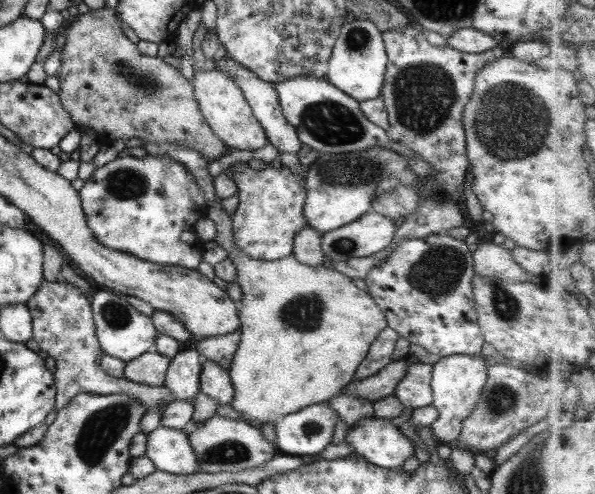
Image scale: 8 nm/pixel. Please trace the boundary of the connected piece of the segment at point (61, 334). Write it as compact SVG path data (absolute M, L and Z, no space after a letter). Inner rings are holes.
M42 280L37 292L29 297L24 305L28 308L31 324L32 338L30 344L38 353L53 358L55 372L52 372L56 395L54 408L59 410L77 393L93 393L108 395L125 393L137 399L145 412L155 410L157 404L162 408L174 400L164 386L147 386L127 382L125 378L110 377L100 367L102 350L98 345L95 334L95 325L90 307L90 295L84 295L75 286L61 280L57 282Z

